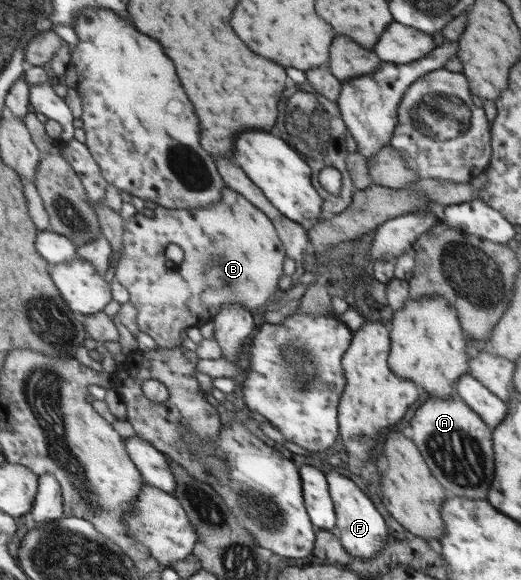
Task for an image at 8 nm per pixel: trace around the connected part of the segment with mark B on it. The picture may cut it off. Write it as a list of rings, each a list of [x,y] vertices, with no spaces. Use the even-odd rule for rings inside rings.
[[[225,187],[225,197],[217,205],[200,208],[169,209],[157,205],[152,217],[136,213],[124,221],[121,256],[115,276],[129,293],[136,309],[136,324],[157,346],[173,349],[180,345],[179,331],[201,327],[213,321],[225,304],[239,304],[250,312],[269,305],[281,277],[283,247],[275,235],[272,220],[245,201],[239,193]]]

